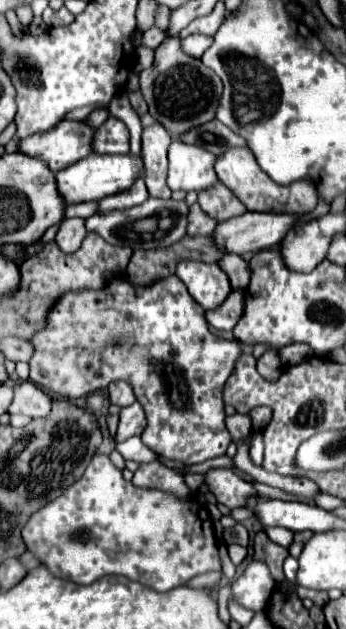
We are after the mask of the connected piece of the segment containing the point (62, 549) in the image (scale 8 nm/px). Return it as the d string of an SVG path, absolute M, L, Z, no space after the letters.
M95 456L77 484L69 486L59 498L45 504L29 518L21 536L27 550L33 552L53 576L77 584L91 584L105 574L121 574L157 592L169 592L177 586L185 586L197 574L221 570L209 514L193 500L181 502L173 494L133 486L121 476L121 470L111 464L109 456Z

